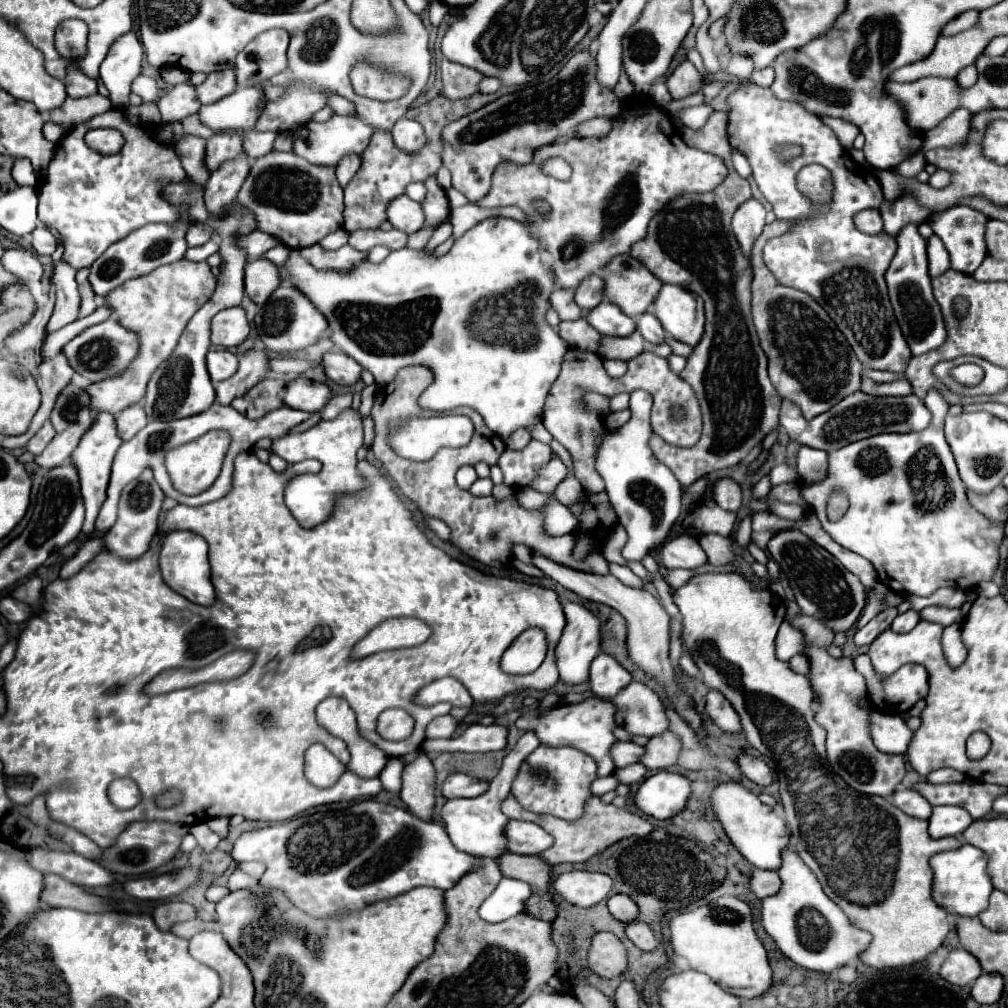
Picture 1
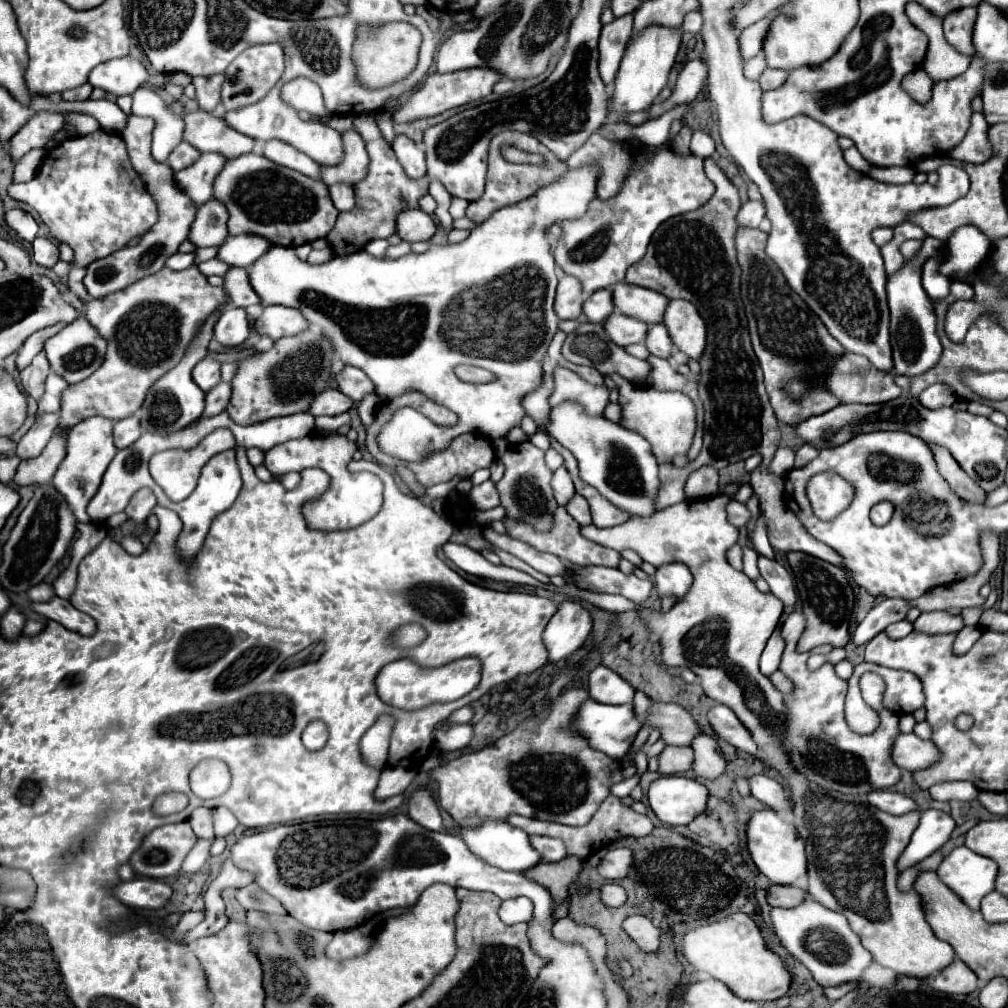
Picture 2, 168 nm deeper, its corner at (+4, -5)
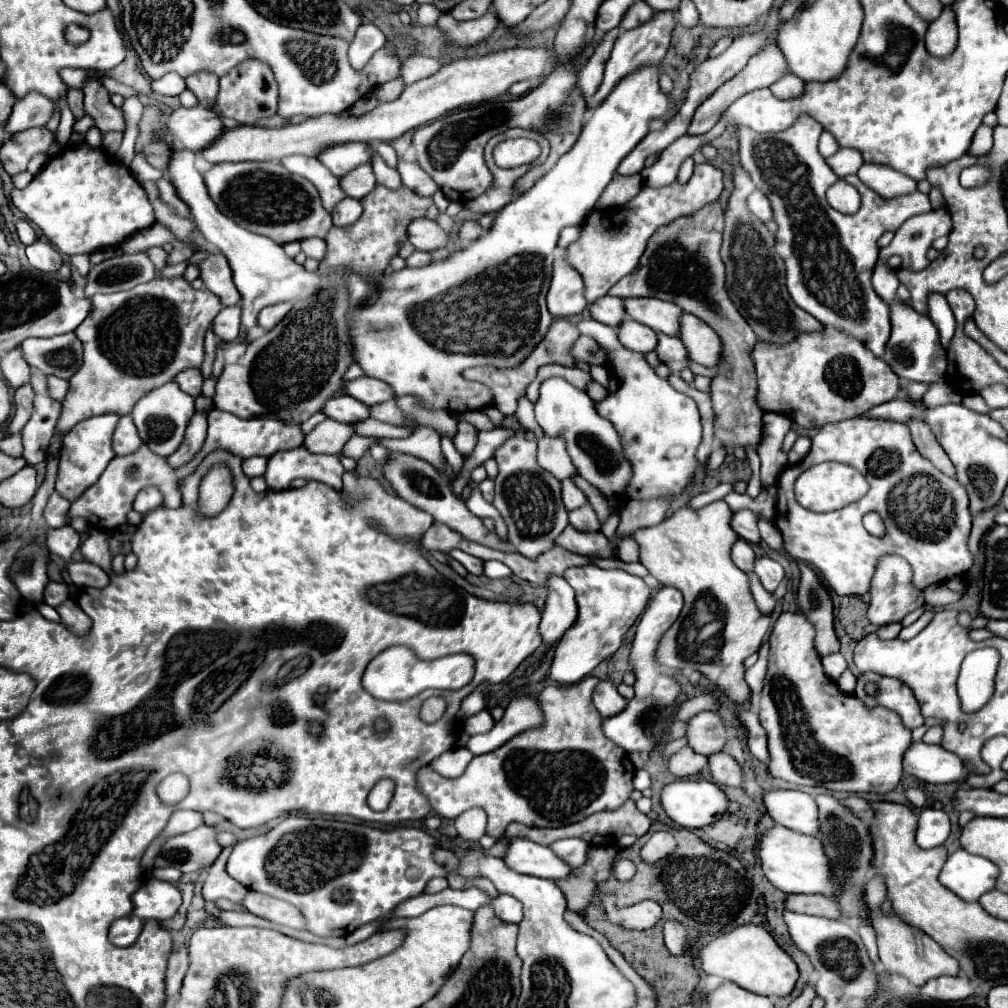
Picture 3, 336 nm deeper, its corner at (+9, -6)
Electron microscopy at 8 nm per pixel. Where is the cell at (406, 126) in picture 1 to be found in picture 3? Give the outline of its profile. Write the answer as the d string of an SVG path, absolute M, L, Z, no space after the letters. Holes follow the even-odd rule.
M399 160L397 170L401 174L401 180L407 188L411 188L413 192L421 194L421 196L431 196L433 192L437 192L437 184L433 182L433 178L417 164L417 162L405 162Z

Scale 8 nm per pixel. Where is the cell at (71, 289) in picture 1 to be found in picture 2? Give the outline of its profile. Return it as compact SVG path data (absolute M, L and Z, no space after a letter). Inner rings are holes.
M60 323L60 325L54 325L54 327L46 327L46 329L40 329L40 331L36 331L36 333L32 333L26 341L24 341L24 345L22 345L22 349L18 351L18 357L16 357L16 369L18 371L22 371L24 367L28 367L30 363L32 363L32 359L42 351L42 345L44 345L44 341L48 339L48 337L52 337L52 335L56 335L56 331L60 331L64 325Z

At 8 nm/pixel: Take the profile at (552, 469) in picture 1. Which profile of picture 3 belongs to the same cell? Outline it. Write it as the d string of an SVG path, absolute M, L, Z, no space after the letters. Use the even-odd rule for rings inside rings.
M561 480L561 500L563 500L563 504L565 504L567 510L579 508L581 504L587 502L585 496L583 496L583 492L579 492L579 490L571 484L571 480Z

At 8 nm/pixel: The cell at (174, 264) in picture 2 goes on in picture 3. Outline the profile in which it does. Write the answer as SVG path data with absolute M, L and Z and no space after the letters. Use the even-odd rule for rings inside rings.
M149 248L147 254L153 260L153 264L157 266L157 270L163 270L165 266L169 266L169 254L163 248Z

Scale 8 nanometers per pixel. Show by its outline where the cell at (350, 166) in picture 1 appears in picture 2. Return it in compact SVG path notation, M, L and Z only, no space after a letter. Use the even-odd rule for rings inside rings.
M332 185L330 187L330 197L336 205L338 211L352 211L356 207L356 199L354 199L354 189L350 189L348 185Z

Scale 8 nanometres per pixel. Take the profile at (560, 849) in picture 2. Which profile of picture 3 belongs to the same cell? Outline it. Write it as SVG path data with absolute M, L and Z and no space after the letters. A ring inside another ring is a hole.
M565 838L565 840L557 840L549 846L561 860L565 860L571 868L577 868L585 862L587 856L587 848L589 844L585 844L583 840L577 838Z

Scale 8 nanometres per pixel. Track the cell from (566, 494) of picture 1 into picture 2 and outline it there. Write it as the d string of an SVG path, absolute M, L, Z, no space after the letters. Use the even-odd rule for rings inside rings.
M574 495L568 505L566 511L580 523L580 525L590 525L592 523L592 515L590 515L590 507L586 503L586 499L582 495Z

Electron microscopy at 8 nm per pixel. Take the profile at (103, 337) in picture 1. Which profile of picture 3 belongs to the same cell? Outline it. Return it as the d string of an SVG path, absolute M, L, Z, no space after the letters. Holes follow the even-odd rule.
M75 332L51 338L29 338L23 342L23 352L33 368L65 380L73 376L83 362L83 344Z

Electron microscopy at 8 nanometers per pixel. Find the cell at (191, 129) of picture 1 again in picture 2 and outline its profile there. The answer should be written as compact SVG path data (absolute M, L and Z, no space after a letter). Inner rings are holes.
M192 111L184 115L184 141L200 153L220 153L228 159L246 155L254 149L254 139L226 127L226 121L208 111Z

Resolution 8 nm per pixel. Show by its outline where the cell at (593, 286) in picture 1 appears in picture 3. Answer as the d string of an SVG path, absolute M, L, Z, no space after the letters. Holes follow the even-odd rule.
M601 296L599 300L595 300L589 306L589 312L591 312L593 320L597 320L601 324L607 324L607 326L617 326L625 318L623 300L613 298L613 296Z

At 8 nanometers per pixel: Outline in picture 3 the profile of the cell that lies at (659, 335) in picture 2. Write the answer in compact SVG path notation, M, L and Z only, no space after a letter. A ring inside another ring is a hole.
M657 334L657 348L655 348L655 354L659 356L659 360L663 364L669 366L671 372L681 372L687 362L689 362L689 356L685 352L685 346L681 344L679 338L675 336L667 336L667 334Z

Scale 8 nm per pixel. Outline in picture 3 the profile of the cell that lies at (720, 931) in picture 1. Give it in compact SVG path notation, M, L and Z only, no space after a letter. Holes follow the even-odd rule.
M757 924L737 926L733 928L733 932L727 932L707 942L705 946L699 948L699 960L701 960L701 970L705 974L727 978L729 982L739 984L743 990L749 990L753 994L761 994L767 998L779 998L779 996L791 994L799 976L797 966L789 958L789 954L785 954L777 946L773 936Z

